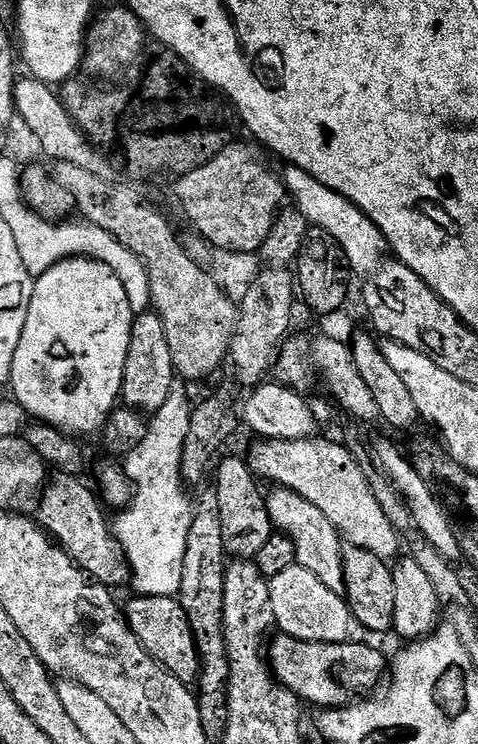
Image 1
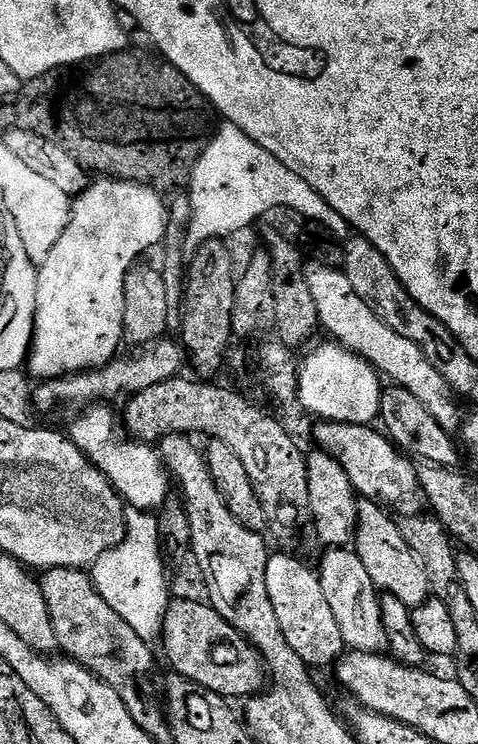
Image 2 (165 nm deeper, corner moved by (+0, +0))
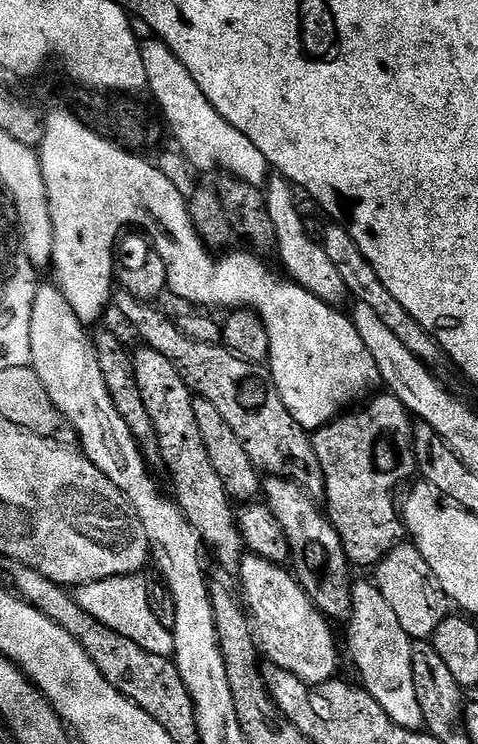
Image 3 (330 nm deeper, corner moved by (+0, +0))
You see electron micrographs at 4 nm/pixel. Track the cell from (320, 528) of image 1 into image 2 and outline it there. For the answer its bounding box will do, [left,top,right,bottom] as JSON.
[318,546,388,653]

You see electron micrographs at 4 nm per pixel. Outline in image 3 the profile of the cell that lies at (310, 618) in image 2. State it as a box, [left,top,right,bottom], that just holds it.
[238,554,337,684]

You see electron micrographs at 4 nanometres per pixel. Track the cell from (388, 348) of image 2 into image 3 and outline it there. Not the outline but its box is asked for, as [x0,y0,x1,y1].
[266,178,349,306]

